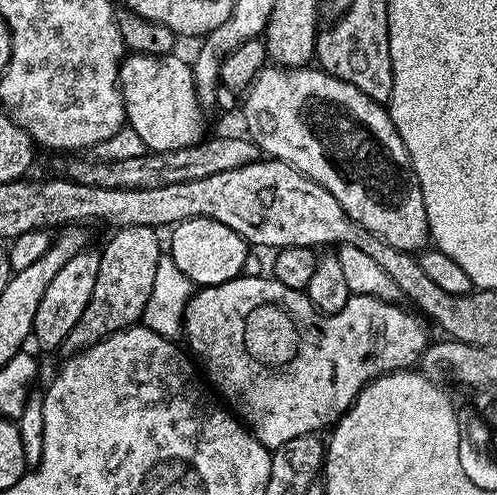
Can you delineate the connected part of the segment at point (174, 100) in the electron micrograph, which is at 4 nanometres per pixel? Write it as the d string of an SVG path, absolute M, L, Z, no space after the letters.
M130 54L123 59L122 68L118 71L118 84L122 88L126 123L144 141L144 146L151 153L180 151L182 148L197 145L203 139L202 112L204 106L198 100L194 85L194 70L178 54L168 56L139 56Z

